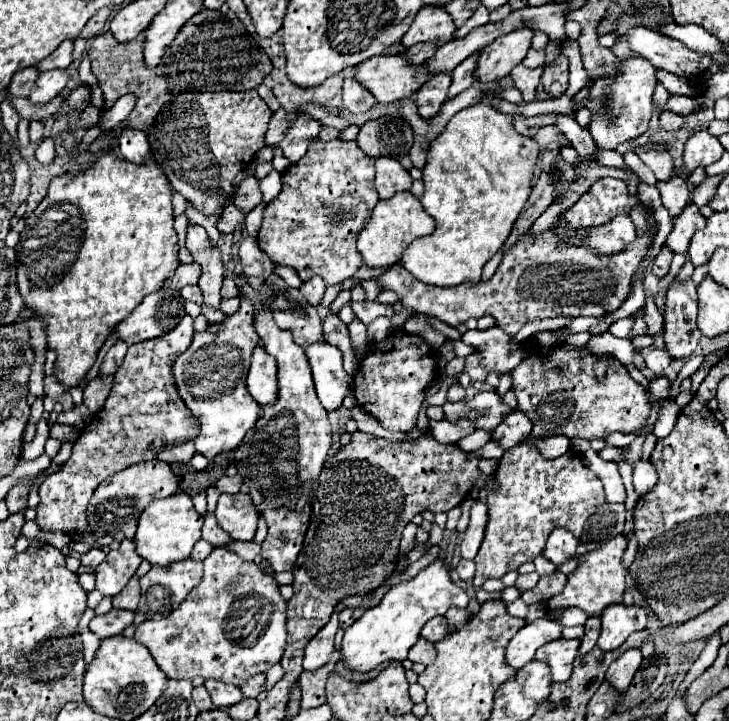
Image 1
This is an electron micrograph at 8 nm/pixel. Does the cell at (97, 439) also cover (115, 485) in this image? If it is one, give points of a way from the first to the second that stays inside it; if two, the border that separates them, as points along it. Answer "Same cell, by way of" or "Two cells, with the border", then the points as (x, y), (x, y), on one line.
Two cells, with the border (89, 532), (86, 506), (89, 499), (93, 496), (94, 490), (106, 478), (113, 476), (116, 472), (128, 469), (137, 463), (157, 459)

